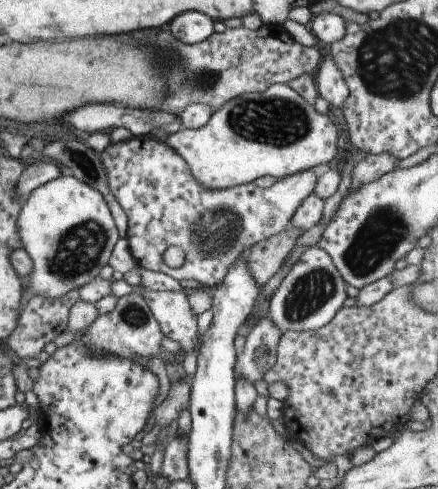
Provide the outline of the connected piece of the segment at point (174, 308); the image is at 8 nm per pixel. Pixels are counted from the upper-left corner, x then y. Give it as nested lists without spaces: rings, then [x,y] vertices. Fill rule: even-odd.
[[[113,280],[112,286],[110,286],[110,295],[120,298],[124,294],[128,295],[132,292],[138,292],[140,296],[144,296],[156,322],[159,322],[160,330],[166,338],[170,338],[172,341],[179,343],[181,351],[184,352],[185,358],[183,360],[182,366],[188,376],[193,377],[196,372],[197,366],[197,354],[199,340],[199,328],[198,328],[198,315],[195,314],[188,302],[187,291],[168,291],[168,292],[156,292],[156,290],[150,290],[144,287],[142,284],[136,286],[130,286],[128,282],[124,280]]]

